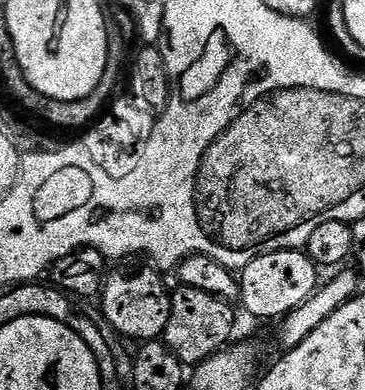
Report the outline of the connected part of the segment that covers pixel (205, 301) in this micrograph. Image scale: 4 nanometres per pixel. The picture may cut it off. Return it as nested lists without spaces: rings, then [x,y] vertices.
[[[185,286],[177,289],[171,293],[170,318],[162,340],[185,366],[195,366],[210,359],[233,339],[232,327],[236,324],[236,316],[232,313],[233,305],[214,294]]]

